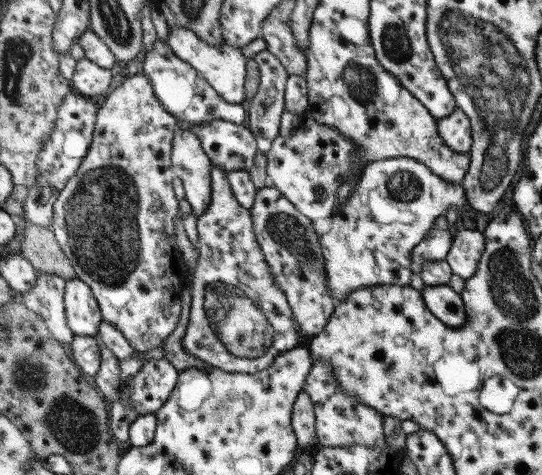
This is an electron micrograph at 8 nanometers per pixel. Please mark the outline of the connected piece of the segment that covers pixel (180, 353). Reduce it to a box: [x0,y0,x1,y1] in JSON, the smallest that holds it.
[162,293,214,373]

